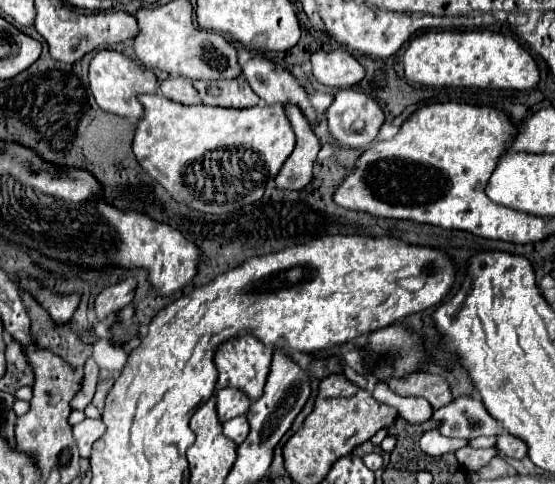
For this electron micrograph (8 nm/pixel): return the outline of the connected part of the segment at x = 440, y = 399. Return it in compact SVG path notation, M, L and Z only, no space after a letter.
M413 373L405 379L391 379L389 387L399 395L421 395L421 397L425 397L433 405L433 409L447 405L453 399L449 393L447 381L441 375Z

